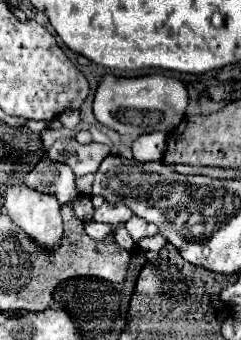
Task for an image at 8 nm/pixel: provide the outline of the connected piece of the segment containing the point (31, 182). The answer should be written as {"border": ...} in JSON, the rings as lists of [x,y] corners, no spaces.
{"border":[[[43,158],[21,182],[31,190],[55,196],[59,204],[71,202],[77,196],[75,174],[71,168],[67,164],[51,162],[49,158]]]}

